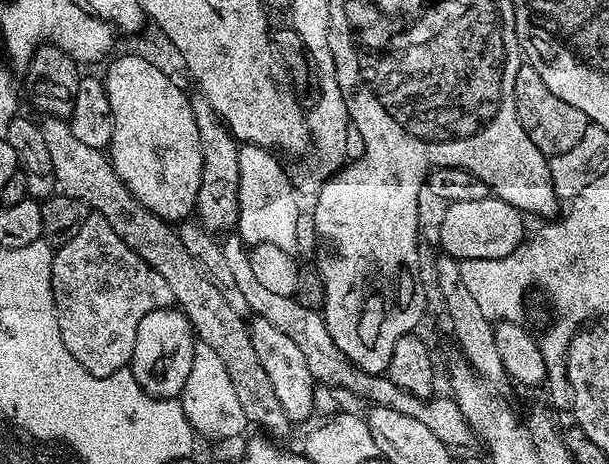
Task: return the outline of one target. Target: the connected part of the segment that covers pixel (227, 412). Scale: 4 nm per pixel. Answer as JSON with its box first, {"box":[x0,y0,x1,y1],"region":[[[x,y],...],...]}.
{"box":[181,342,249,438],"region":[[[199,342],[193,356],[193,368],[189,368],[189,380],[181,395],[183,411],[196,435],[207,438],[235,438],[249,423],[245,411],[237,401],[237,392],[225,372],[225,364],[217,357],[217,352],[209,344]]]}

